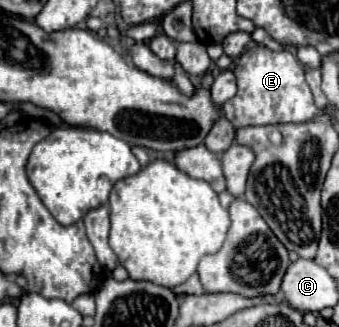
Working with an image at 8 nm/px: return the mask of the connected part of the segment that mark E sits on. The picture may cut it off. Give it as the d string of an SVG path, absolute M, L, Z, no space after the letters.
M252 45L236 59L234 75L238 81L238 93L222 105L224 117L234 127L304 123L318 113L310 87L304 79L304 67L290 49L272 51L264 45Z

